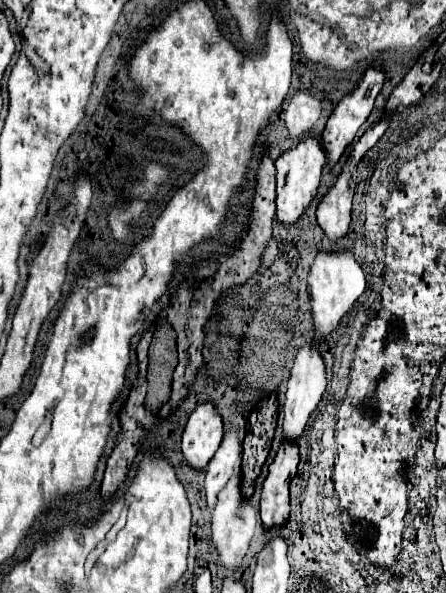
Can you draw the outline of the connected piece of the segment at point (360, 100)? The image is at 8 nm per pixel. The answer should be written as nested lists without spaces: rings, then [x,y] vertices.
[[[367,69],[367,73],[365,73],[363,81],[359,83],[359,87],[357,87],[353,93],[349,93],[347,97],[343,97],[343,101],[341,101],[341,103],[335,107],[335,111],[331,113],[331,117],[329,117],[327,125],[325,125],[323,137],[321,137],[321,147],[323,147],[323,151],[325,151],[325,155],[327,155],[327,163],[331,163],[331,167],[337,165],[339,157],[345,153],[345,149],[347,149],[347,147],[351,145],[351,141],[355,139],[359,127],[361,127],[361,125],[367,121],[367,117],[371,115],[371,111],[373,111],[373,101],[375,101],[377,93],[381,91],[381,85],[383,85],[383,77],[385,77],[385,75],[383,75],[381,71],[377,71],[377,69]]]

